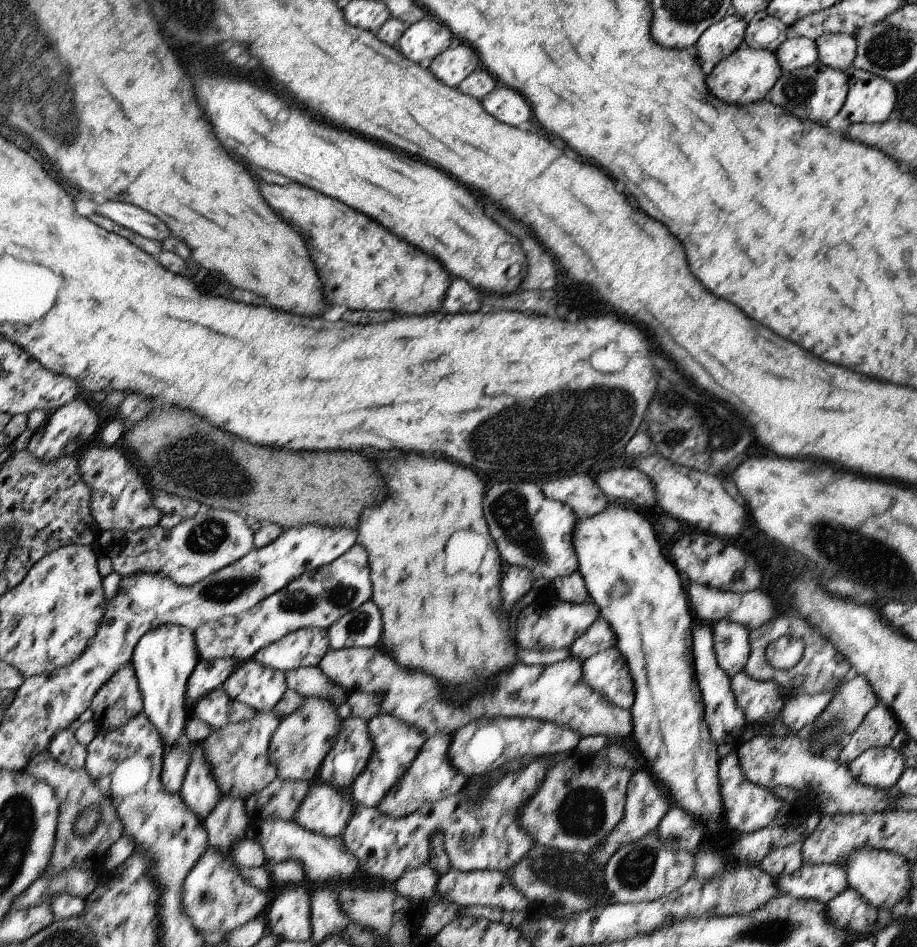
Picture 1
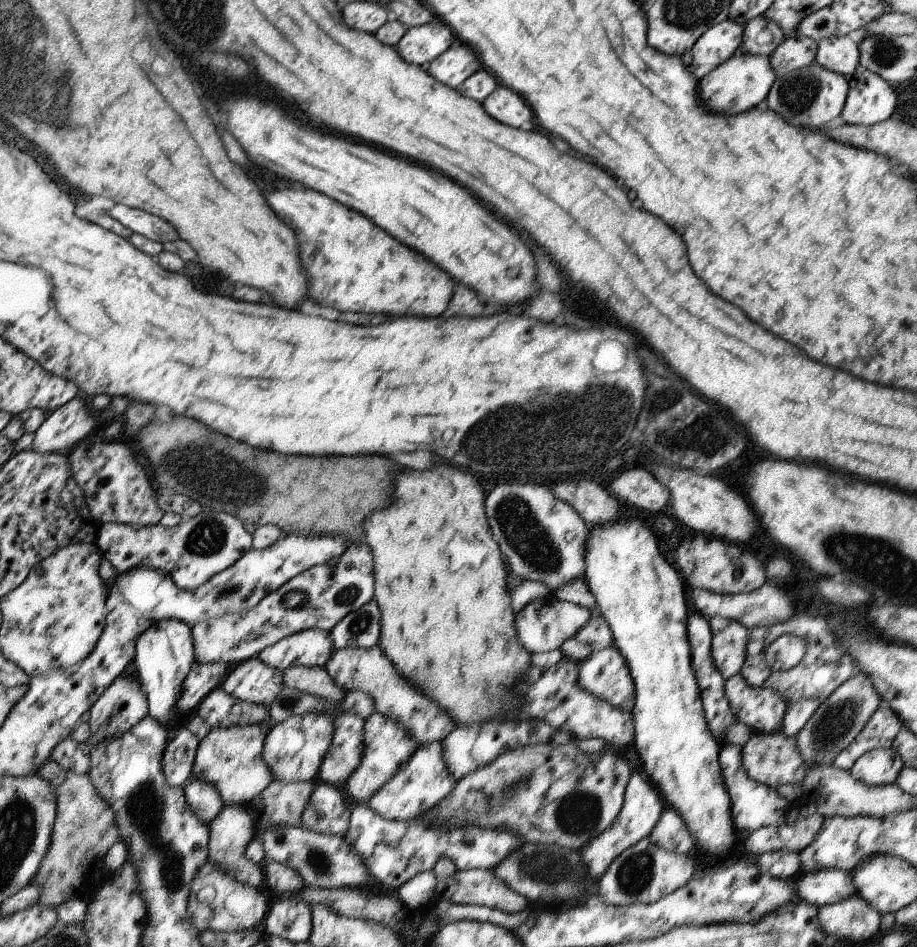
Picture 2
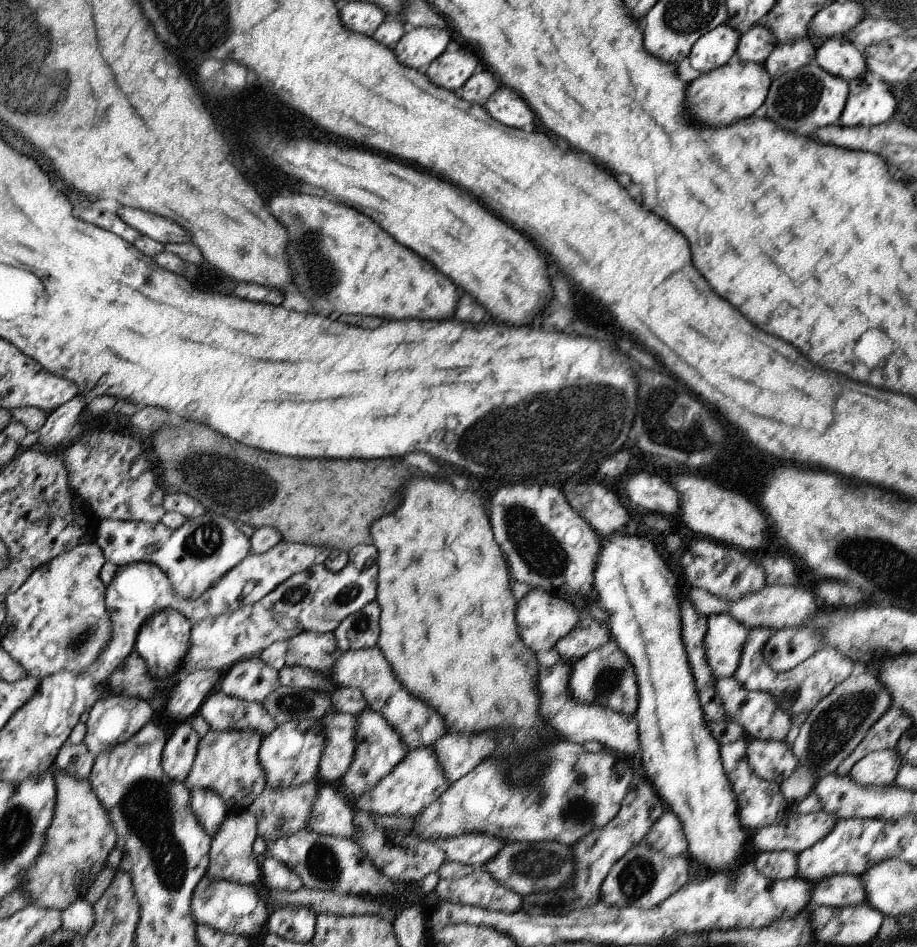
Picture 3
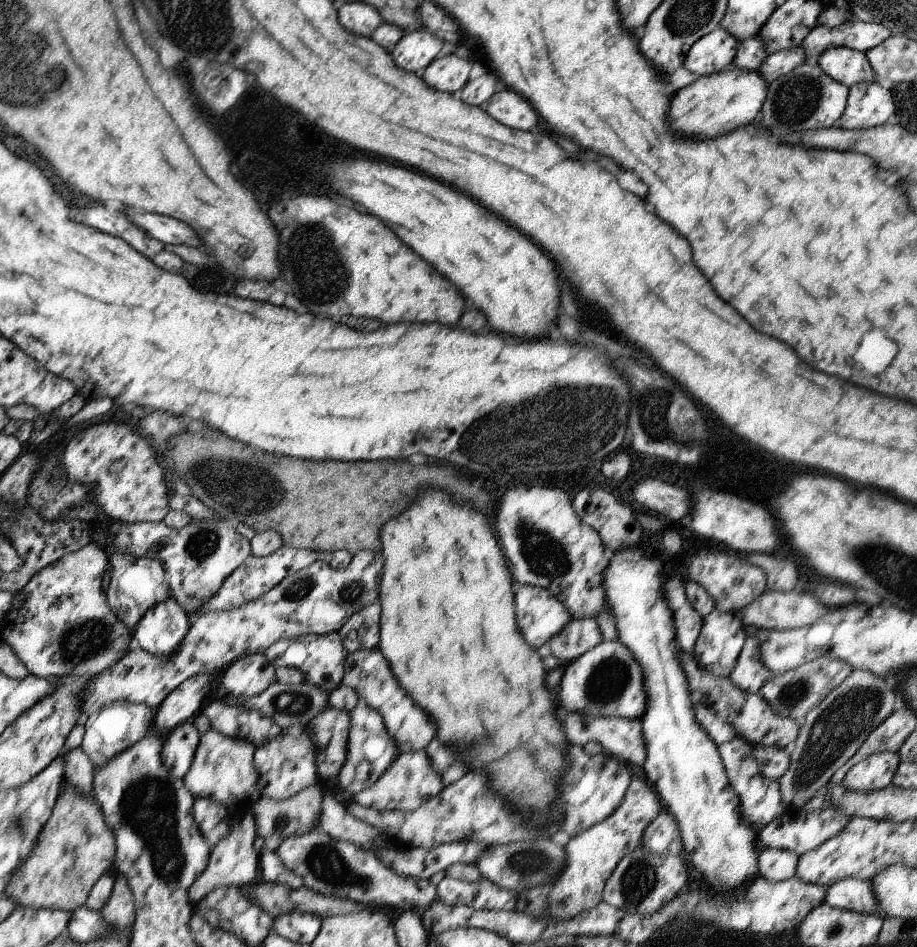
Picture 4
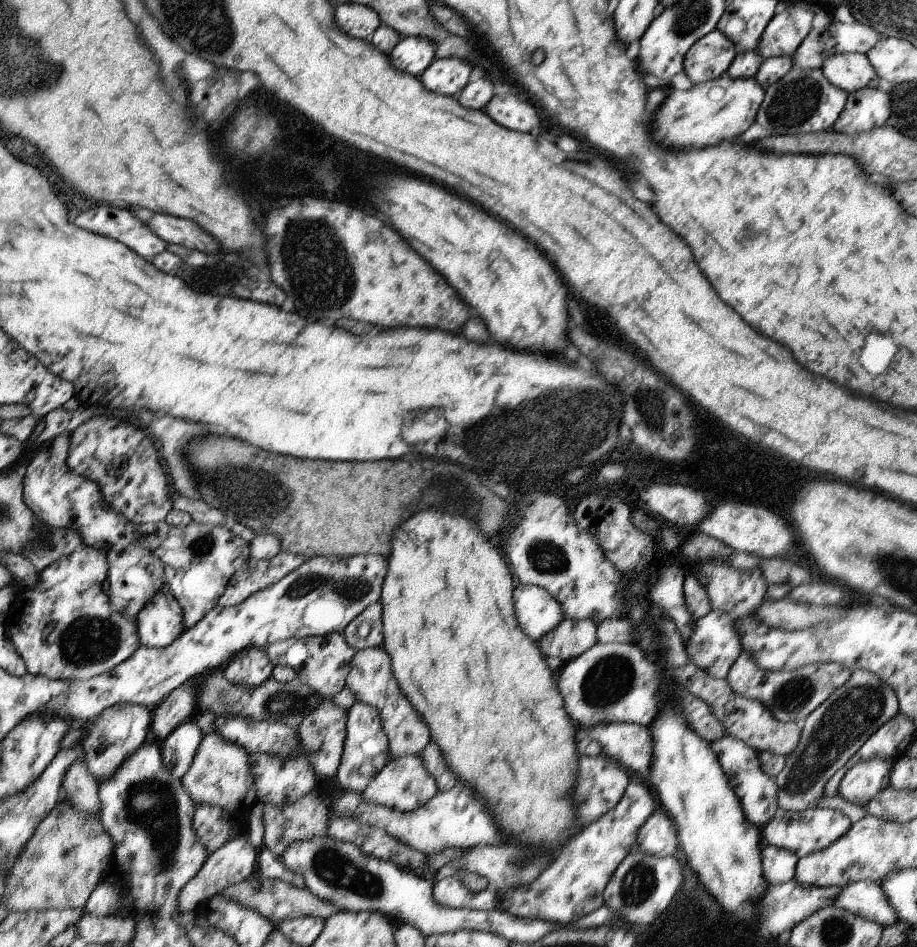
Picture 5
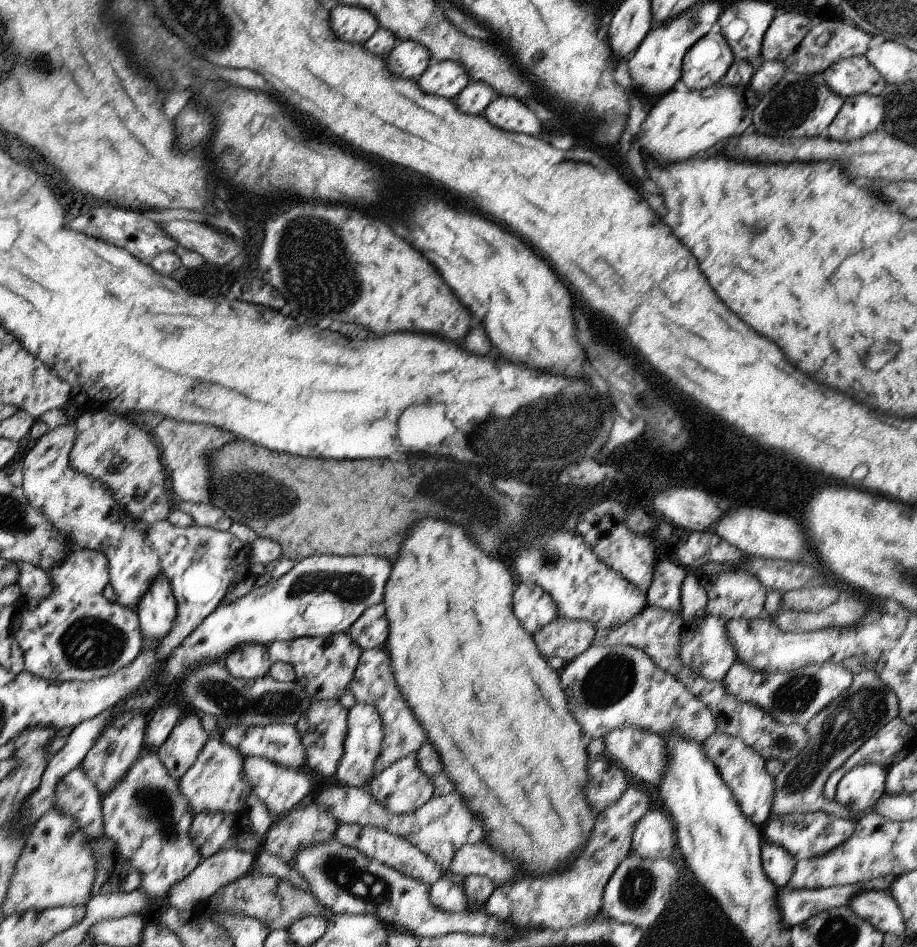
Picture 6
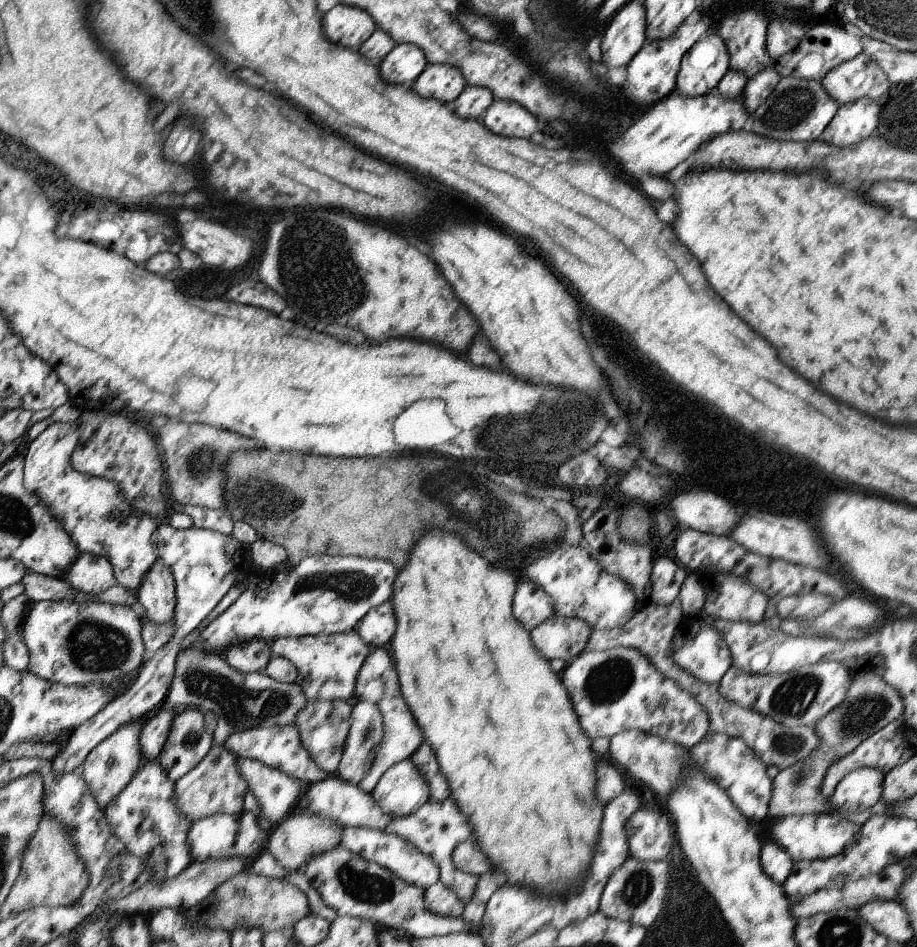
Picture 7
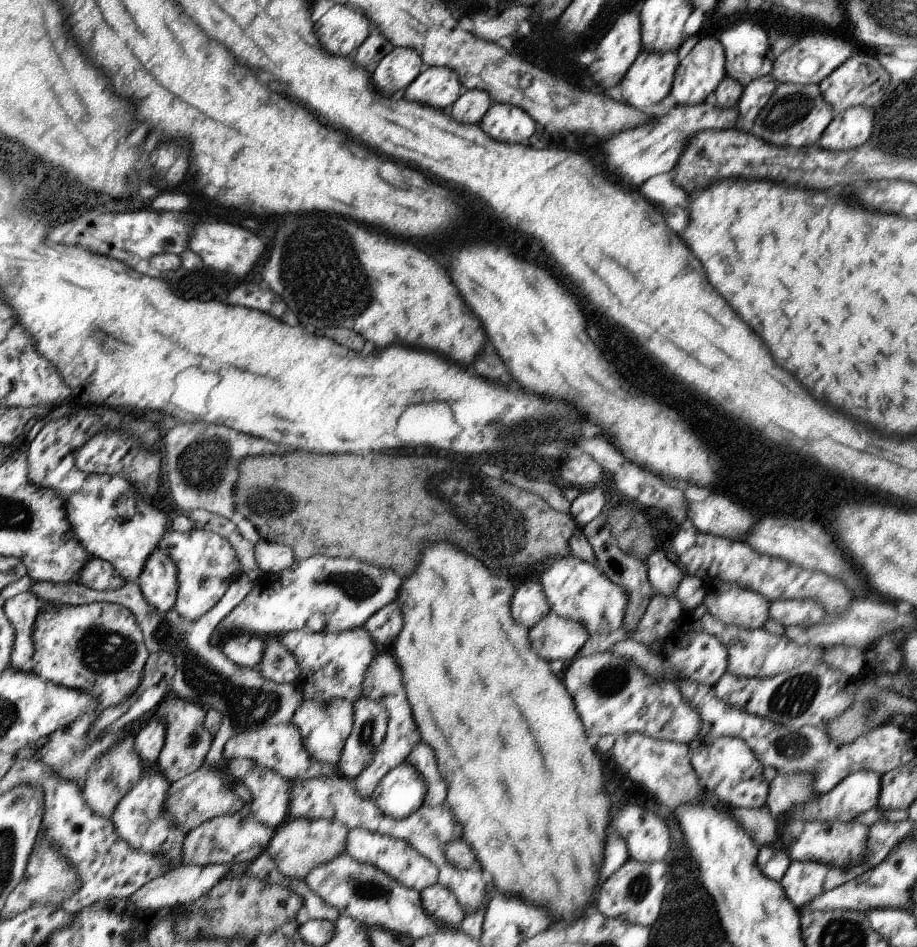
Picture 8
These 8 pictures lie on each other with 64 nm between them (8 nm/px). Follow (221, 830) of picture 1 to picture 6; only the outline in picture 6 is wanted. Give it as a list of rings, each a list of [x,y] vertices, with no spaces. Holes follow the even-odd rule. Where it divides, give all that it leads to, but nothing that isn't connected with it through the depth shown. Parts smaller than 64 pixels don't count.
[[[237,847],[223,849],[218,853],[204,859],[201,864],[185,880],[182,880],[169,893],[169,904],[180,911],[195,911],[196,905],[211,898],[212,894],[224,886],[238,880],[254,870],[255,854],[241,850]]]

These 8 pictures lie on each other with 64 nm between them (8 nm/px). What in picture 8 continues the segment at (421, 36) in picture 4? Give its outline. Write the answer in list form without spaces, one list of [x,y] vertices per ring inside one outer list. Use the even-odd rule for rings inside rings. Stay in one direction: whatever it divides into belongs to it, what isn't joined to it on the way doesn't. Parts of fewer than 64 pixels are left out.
[[[394,47],[374,70],[374,82],[382,92],[398,92],[412,84],[422,70],[422,58],[409,47]]]

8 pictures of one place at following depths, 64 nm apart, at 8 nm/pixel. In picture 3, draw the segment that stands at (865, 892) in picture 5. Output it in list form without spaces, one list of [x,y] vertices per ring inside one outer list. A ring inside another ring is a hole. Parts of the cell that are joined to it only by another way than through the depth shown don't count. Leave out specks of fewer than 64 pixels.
[[[838,874],[814,882],[810,894],[809,908],[820,906],[833,908],[866,903],[862,882],[858,876]]]

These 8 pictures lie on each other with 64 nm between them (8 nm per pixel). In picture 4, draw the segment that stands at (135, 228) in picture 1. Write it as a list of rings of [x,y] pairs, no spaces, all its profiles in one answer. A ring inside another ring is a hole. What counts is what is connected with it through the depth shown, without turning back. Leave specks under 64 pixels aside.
[[[130,212],[128,218],[132,220],[132,224],[136,224],[144,232],[148,232],[148,236],[152,236],[164,244],[200,246],[198,234],[180,220],[160,216],[160,214],[144,214],[144,212]]]

